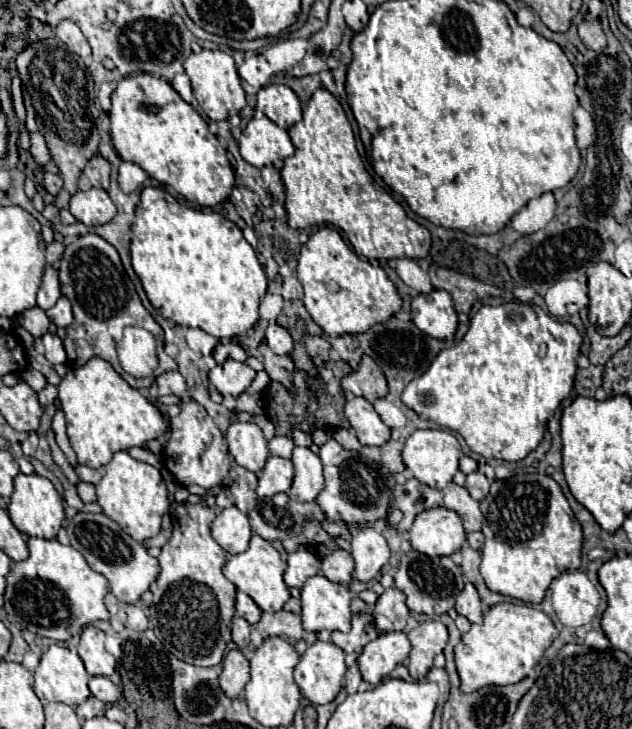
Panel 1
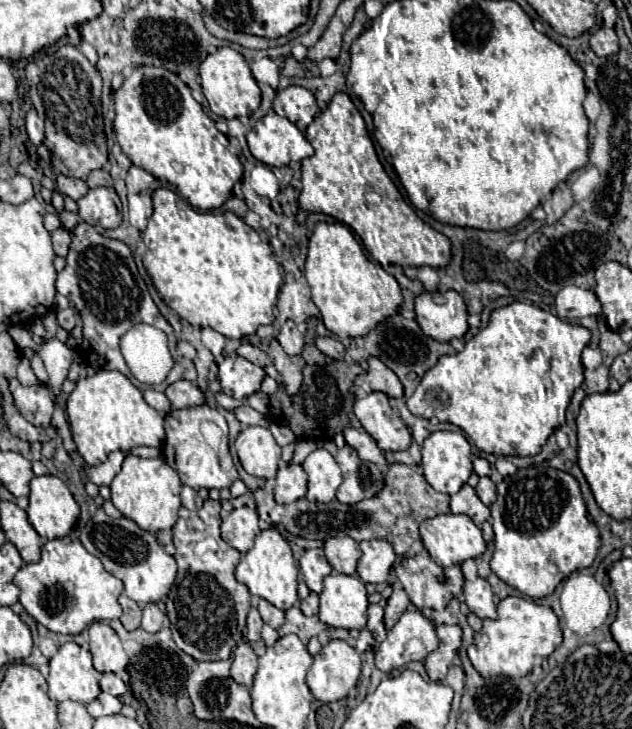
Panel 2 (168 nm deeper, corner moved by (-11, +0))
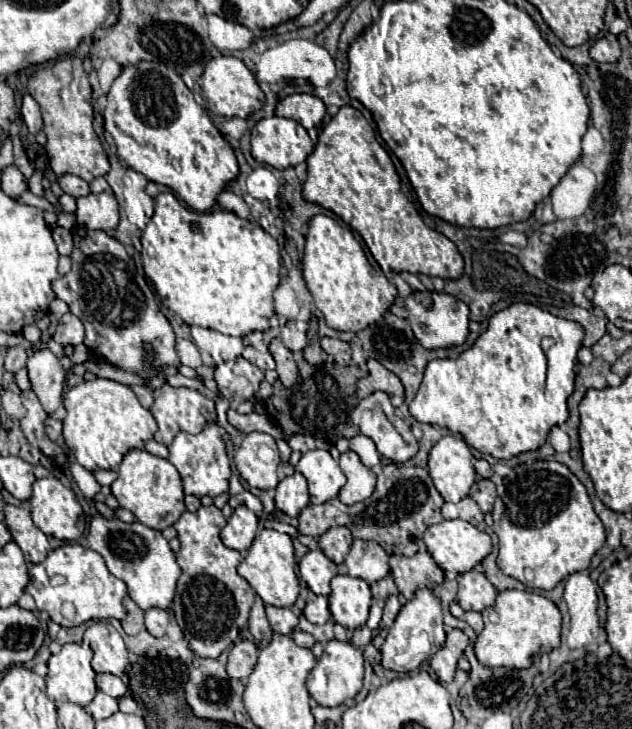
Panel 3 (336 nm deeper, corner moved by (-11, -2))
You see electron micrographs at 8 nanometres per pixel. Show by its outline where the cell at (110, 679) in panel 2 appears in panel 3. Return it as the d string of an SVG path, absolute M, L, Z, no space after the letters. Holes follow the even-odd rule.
M97 674L95 684L99 690L103 690L105 694L109 694L113 698L121 698L127 692L127 686L123 684L123 680L117 676L111 676L111 674Z

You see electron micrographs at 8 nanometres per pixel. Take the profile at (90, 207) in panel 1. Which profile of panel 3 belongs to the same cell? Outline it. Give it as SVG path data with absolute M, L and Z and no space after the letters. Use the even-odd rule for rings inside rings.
M89 194L77 200L77 224L89 230L111 232L119 224L119 204L113 194Z

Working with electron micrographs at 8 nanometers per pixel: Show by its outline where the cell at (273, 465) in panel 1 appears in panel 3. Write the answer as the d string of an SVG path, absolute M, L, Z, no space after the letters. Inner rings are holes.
M295 472L293 476L287 476L279 482L277 494L275 494L275 506L283 514L297 518L305 506L309 506L309 492L307 492L307 480L303 474Z

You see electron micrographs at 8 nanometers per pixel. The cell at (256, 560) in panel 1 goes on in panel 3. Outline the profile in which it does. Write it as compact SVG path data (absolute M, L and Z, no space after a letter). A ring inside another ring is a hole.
M263 528L251 548L247 550L245 560L239 564L237 572L251 584L251 588L263 598L265 604L271 606L285 606L291 608L299 596L299 580L295 574L295 556L293 556L293 542L287 534L281 534L271 528Z

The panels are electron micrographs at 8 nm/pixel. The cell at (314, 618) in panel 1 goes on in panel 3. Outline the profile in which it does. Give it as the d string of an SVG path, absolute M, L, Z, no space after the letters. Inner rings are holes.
M335 576L331 580L329 594L333 620L349 630L363 626L369 616L371 598L371 588L365 580L353 576Z

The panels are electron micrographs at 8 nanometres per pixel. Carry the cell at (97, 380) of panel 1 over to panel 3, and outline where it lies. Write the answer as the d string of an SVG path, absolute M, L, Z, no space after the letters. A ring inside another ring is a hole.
M85 380L79 386L67 390L63 404L67 410L67 416L63 420L63 440L75 462L91 472L117 470L129 450L145 448L145 442L151 440L157 432L153 414L139 404L131 388L115 380Z

